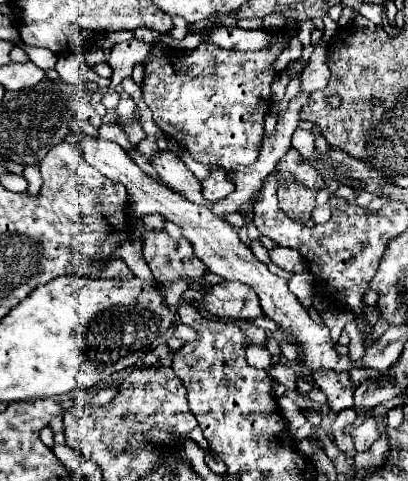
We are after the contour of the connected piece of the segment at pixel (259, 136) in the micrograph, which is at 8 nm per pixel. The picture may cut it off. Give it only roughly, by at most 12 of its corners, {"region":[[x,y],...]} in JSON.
{"region":[[288,45],[150,55],[140,83],[198,163],[252,165]]}

